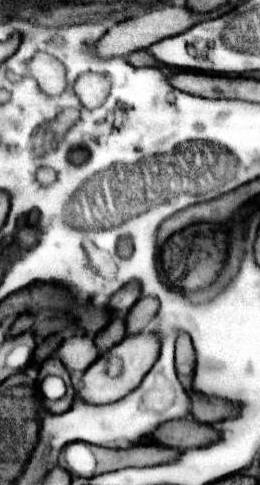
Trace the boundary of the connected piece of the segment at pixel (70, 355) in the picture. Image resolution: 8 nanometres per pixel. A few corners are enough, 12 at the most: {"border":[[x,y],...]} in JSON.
{"border":[[91,335],[65,339],[57,351],[63,365],[87,371],[101,351]]}

